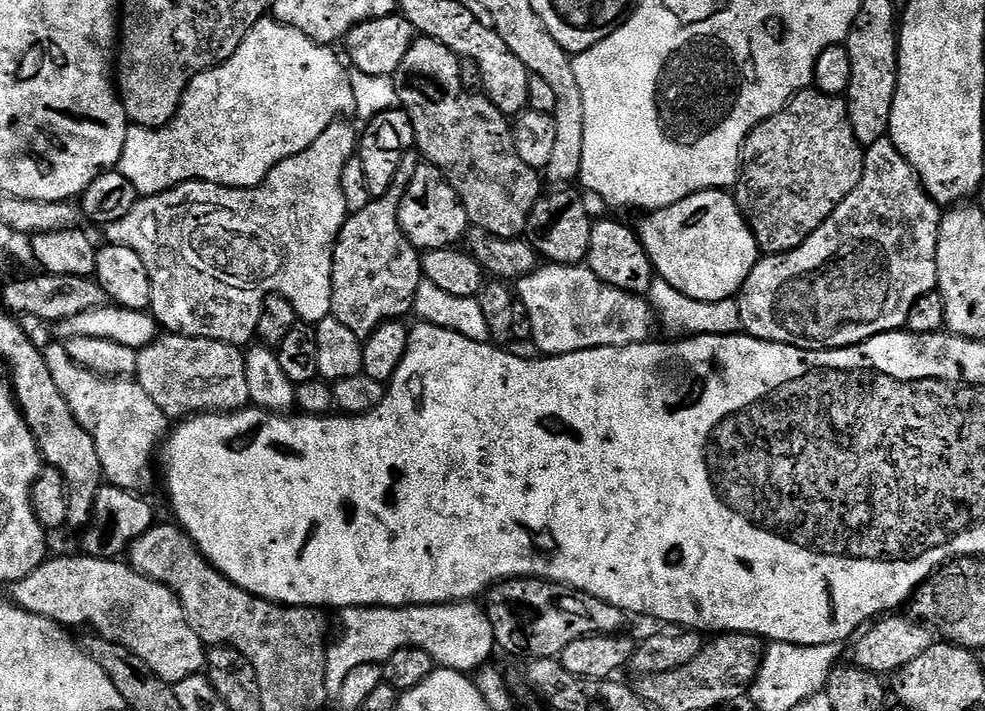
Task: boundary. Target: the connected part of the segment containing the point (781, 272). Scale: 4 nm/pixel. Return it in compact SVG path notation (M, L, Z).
M885 138L874 142L864 153L862 182L798 246L777 256L765 255L756 261L750 278L740 288L740 326L747 335L768 344L785 344L811 352L830 348L853 348L865 340L904 328L910 306L922 294L936 288L936 251L942 215L941 205L928 197L916 172L902 154Z

